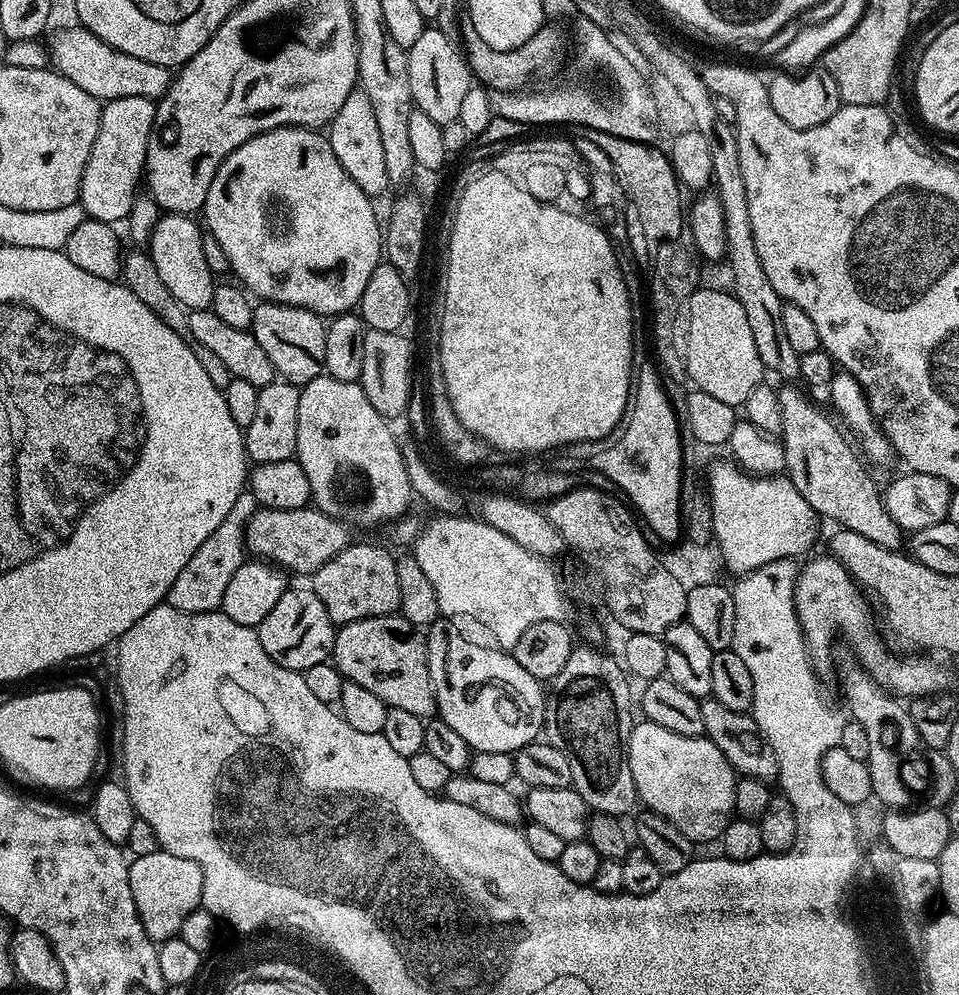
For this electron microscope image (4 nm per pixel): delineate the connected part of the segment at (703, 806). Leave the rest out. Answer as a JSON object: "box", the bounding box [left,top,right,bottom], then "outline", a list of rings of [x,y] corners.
{"box":[628,719,738,842],"outline":[[[641,719],[633,723],[628,739],[628,765],[634,774],[639,803],[647,811],[657,812],[674,822],[682,834],[693,842],[723,837],[726,826],[734,819],[734,790],[738,779],[730,762],[707,736],[683,736],[654,722]]]}

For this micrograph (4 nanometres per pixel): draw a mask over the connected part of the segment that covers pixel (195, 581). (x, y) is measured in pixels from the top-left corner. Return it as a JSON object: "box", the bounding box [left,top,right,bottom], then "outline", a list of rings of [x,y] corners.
{"box":[166,490,257,613],"outline":[[[245,490],[238,496],[237,501],[234,502],[233,509],[230,510],[230,513],[222,520],[221,526],[218,526],[212,535],[206,538],[205,542],[202,542],[202,546],[194,552],[193,558],[190,558],[190,562],[186,564],[185,569],[182,570],[182,573],[174,580],[174,585],[171,586],[166,597],[166,602],[171,605],[172,608],[184,613],[206,613],[217,611],[220,608],[230,579],[234,576],[238,567],[246,562],[244,534],[248,527],[248,522],[256,512],[257,507],[256,499],[251,490]]]}

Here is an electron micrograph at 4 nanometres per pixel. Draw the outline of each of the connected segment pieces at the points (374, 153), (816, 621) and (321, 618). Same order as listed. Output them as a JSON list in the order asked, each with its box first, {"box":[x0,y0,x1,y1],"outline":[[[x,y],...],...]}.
[{"box":[326,90,390,198],"outline":[[[357,90],[342,102],[342,110],[333,118],[326,132],[330,146],[354,182],[368,196],[379,198],[390,188],[386,178],[386,162],[382,155],[382,142],[378,135],[378,122],[374,122],[374,110],[370,107],[370,98],[366,98],[363,90]]]},{"box":[794,554,941,698],"outline":[[[831,554],[823,555],[813,555],[811,557],[813,560],[805,568],[803,565],[799,569],[794,586],[794,606],[804,635],[804,644],[808,648],[808,656],[812,659],[813,665],[821,666],[820,664],[826,663],[828,659],[830,661],[833,659],[832,639],[835,638],[836,631],[840,631],[853,644],[851,645],[853,649],[865,648],[868,652],[873,651],[872,661],[867,661],[866,668],[873,679],[888,692],[900,698],[915,698],[939,693],[941,691],[940,668],[932,661],[935,659],[924,654],[908,654],[905,655],[908,656],[905,660],[895,660],[894,657],[887,656],[882,649],[876,648],[880,644],[881,633],[874,623],[873,609],[872,612],[868,609],[869,597],[845,570],[840,560]]]},{"box":[258,586,338,674],"outline":[[[304,586],[284,591],[282,598],[274,602],[274,610],[258,625],[258,631],[266,654],[274,663],[303,674],[310,666],[323,664],[332,656],[338,628],[326,614],[322,598],[311,587]]]}]

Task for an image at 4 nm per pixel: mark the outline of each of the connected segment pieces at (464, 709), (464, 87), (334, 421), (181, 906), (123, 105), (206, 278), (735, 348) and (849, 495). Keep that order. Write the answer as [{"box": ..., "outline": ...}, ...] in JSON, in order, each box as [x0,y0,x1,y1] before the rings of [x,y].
[{"box":[427,618,546,753],"outline":[[[441,618],[427,629],[428,669],[436,691],[439,719],[444,720],[476,752],[517,753],[541,735],[546,692],[516,659],[499,647],[483,648],[456,636],[455,623]]]},{"box":[407,26,474,126],"outline":[[[428,26],[425,27],[422,38],[418,38],[418,42],[414,42],[414,46],[407,49],[407,53],[408,69],[410,70],[410,94],[413,105],[430,118],[434,118],[434,122],[438,122],[441,126],[458,120],[462,110],[462,102],[468,99],[468,93],[474,87],[473,72],[465,60],[463,51],[457,47],[453,40],[446,38],[446,34],[438,31],[435,26]]]},{"box":[294,374,414,529],"outline":[[[325,374],[300,388],[298,442],[294,459],[300,463],[302,470],[306,470],[312,491],[311,503],[318,511],[353,529],[372,528],[375,524],[387,525],[401,519],[409,511],[408,503],[413,502],[414,495],[407,478],[404,452],[396,445],[388,424],[389,421],[370,404],[364,388],[358,382],[348,383]]]},{"box":[128,850,202,942],"outline":[[[161,850],[135,857],[129,863],[128,873],[130,894],[134,894],[134,906],[146,934],[157,942],[179,937],[186,914],[202,904],[202,870],[198,862]]]},{"box":[78,98,156,226],"outline":[[[118,98],[107,101],[100,109],[98,122],[98,138],[94,138],[94,146],[90,150],[90,158],[86,158],[86,170],[82,170],[80,198],[78,203],[84,208],[84,215],[89,220],[101,220],[113,226],[127,221],[138,189],[142,184],[146,150],[150,142],[150,134],[154,128],[156,104],[146,98]]]},{"box":[150,215,217,309],"outline":[[[161,215],[157,225],[154,226],[150,255],[163,284],[170,289],[170,294],[174,294],[174,298],[178,298],[183,308],[211,309],[217,281],[212,280],[212,268],[208,265],[207,254],[204,253],[205,237],[202,235],[201,225],[199,223],[196,225],[196,222],[191,216]]]},{"box":[686,287,766,406],"outline":[[[697,287],[688,296],[688,341],[686,342],[687,379],[692,379],[697,389],[733,406],[743,406],[750,398],[750,390],[765,379],[766,369],[762,358],[758,358],[758,346],[754,346],[754,334],[750,322],[742,311],[742,302],[731,291],[719,292],[716,288]]]},{"box":[778,386,902,549],"outline":[[[796,386],[779,389],[784,405],[782,430],[778,436],[784,445],[784,467],[788,479],[794,482],[798,494],[810,502],[817,517],[824,519],[825,516],[836,526],[854,530],[862,534],[862,538],[870,538],[870,542],[883,548],[899,549],[902,530],[890,518],[881,489],[876,489],[871,474],[864,469],[865,461],[858,455],[853,441],[827,411],[824,413],[818,405],[804,400],[803,394],[792,387]]]}]

